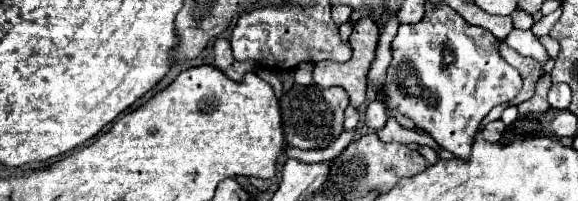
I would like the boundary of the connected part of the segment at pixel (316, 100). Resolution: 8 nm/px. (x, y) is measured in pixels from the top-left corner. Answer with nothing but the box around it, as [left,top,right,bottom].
[280,85,348,149]

